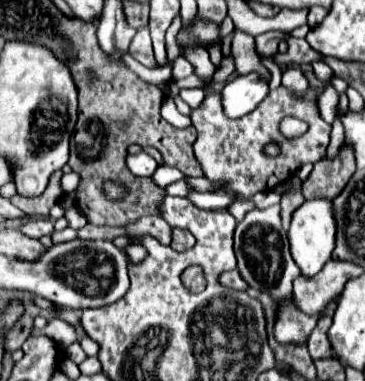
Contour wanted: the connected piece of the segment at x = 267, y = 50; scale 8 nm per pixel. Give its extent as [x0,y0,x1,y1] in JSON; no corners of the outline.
[257,30,289,56]

